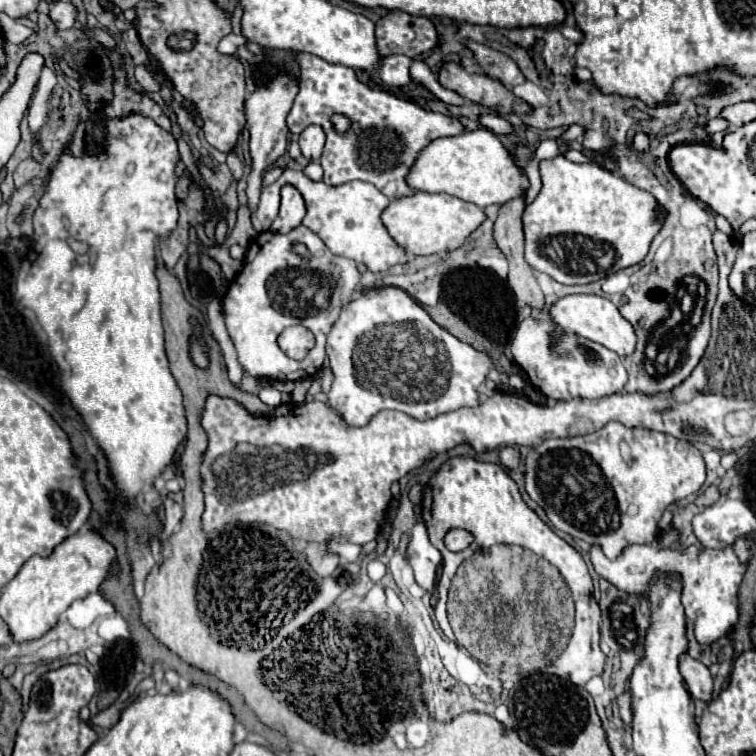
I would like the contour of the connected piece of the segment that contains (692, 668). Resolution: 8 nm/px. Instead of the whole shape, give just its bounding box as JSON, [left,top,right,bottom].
[680,653,712,701]

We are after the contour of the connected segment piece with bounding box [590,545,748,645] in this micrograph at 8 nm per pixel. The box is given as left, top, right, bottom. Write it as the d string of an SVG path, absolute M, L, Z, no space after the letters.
M632 545L616 561L610 561L600 547L592 547L590 561L600 577L612 583L624 593L642 597L648 601L648 585L656 577L680 577L682 583L682 605L686 619L694 623L694 635L700 645L710 645L724 637L740 621L740 583L746 573L746 563L736 557L732 545L724 549L698 549L696 545L682 549L658 547L658 545Z

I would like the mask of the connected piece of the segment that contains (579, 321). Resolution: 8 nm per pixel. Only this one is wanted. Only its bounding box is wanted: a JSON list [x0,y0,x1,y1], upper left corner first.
[550,295,636,357]

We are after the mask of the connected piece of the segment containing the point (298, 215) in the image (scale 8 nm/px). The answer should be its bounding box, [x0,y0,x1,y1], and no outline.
[270,185,306,233]

